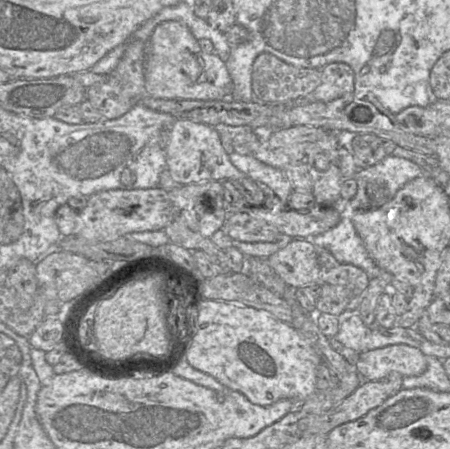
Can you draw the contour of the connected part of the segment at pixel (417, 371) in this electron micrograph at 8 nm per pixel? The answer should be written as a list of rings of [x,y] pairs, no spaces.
[[[405,344],[354,354],[354,365],[364,380],[381,380],[392,372],[418,376],[427,368],[427,357],[418,348]]]

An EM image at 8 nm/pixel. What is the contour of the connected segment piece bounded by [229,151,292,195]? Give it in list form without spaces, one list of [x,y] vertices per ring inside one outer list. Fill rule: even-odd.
[[[230,151],[231,163],[247,177],[259,183],[267,194],[275,195],[275,190],[292,191],[292,185],[281,169],[262,163],[253,155],[241,155]]]

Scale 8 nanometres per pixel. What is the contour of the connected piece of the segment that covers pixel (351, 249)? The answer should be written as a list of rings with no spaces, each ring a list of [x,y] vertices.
[[[348,213],[343,215],[335,227],[311,240],[318,249],[331,252],[340,263],[361,268],[370,279],[382,280],[389,290],[390,282],[394,277],[380,268],[371,258]]]

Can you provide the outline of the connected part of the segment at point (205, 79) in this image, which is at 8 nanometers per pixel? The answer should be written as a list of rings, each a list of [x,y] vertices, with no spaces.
[[[166,21],[152,32],[146,47],[144,66],[146,95],[153,98],[175,100],[224,100],[231,96],[233,82],[226,63],[215,54],[207,54],[200,48],[198,40],[189,28],[178,21]]]

